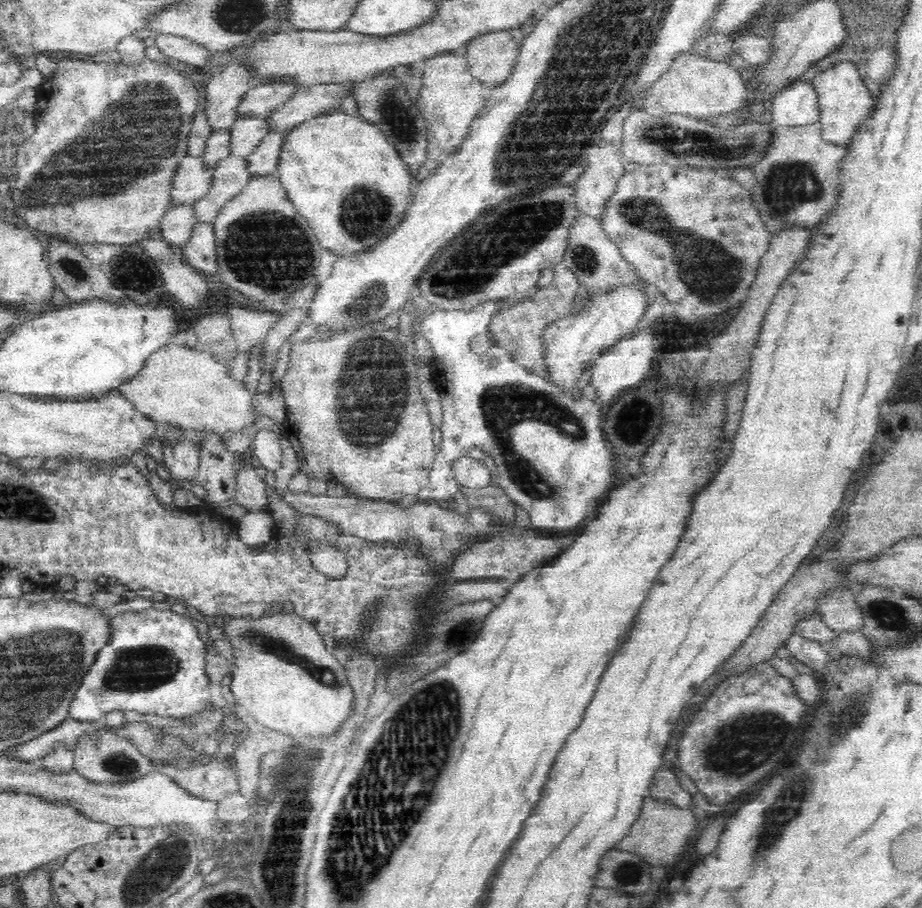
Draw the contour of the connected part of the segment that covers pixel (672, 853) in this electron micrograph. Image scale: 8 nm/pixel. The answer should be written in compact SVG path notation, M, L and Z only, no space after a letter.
M649 794L642 798L640 816L636 816L628 834L614 846L622 852L630 852L643 860L649 866L672 867L681 862L681 857L687 853L689 837L697 834L698 821L692 809L674 807L666 801L655 799Z

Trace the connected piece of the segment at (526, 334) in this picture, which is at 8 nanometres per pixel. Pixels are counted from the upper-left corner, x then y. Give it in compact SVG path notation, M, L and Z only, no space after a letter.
M563 262L552 265L554 268L554 280L547 287L541 287L530 297L506 308L494 312L490 316L488 324L490 332L494 334L495 340L502 348L512 355L516 364L527 368L528 372L536 373L536 376L546 377L546 365L544 365L544 349L542 349L542 330L560 316L568 316L574 310L574 300L581 284L576 275Z

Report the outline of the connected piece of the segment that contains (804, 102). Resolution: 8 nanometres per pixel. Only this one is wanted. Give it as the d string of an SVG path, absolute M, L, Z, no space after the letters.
M807 80L790 84L773 99L771 118L780 126L806 126L820 118L816 89Z

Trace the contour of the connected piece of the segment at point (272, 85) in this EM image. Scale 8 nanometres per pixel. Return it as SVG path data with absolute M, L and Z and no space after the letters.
M269 80L254 84L253 88L246 90L246 94L240 98L236 106L236 120L240 117L266 119L276 108L280 108L280 104L290 100L296 89L290 84Z

